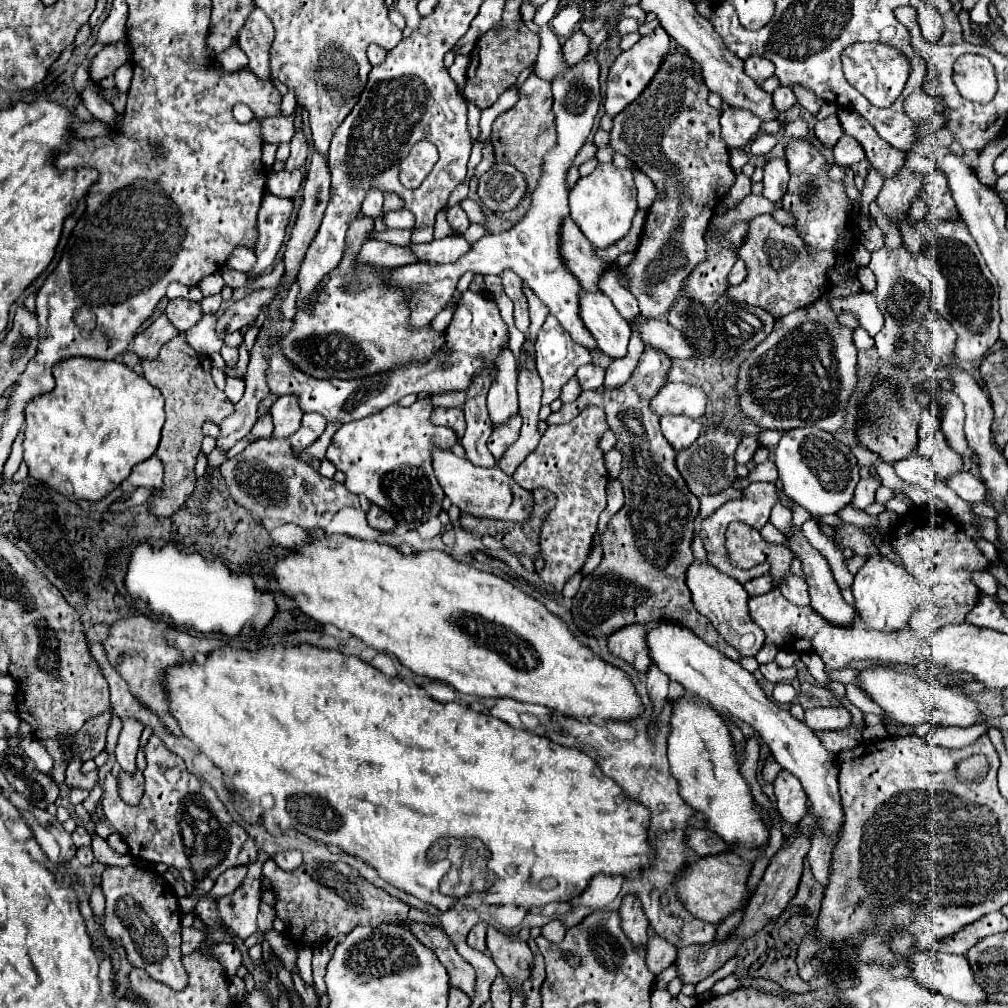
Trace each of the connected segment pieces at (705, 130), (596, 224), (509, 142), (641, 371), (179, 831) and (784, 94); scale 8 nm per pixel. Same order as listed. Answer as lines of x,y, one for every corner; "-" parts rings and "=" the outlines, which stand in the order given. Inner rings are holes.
671,49
665,65
661,65
649,89
645,89
637,101
633,101
613,119
611,129
609,145
617,153
627,155
635,167
643,171
657,185
657,189
661,189
661,193
665,193
661,201
651,205
637,255
627,269
631,281
629,291
639,301
641,315
649,315
653,319
663,317
669,311
671,303
681,291
681,283
685,283
685,277
693,271
693,265
697,265
697,261
705,261
705,229
709,227
709,221
715,215
715,207
721,203
721,197
725,197
725,189
729,189
729,181
733,181
735,175
729,163
729,151
721,139
719,111
709,107
709,89
693,79
691,63
693,61
687,55
677,55
=
599,163
591,175
581,177
571,189
571,219
597,249
605,249
627,235
631,219
637,211
635,197
637,189
633,183
633,173
629,169
619,169
613,163
=
531,75
519,91
519,101
511,109
501,113
493,123
491,141
495,147
495,163
509,163
517,167
525,175
527,191
533,191
537,187
535,183
541,177
541,157
555,145
555,121
551,105
551,83
=
645,345
645,351
631,375
631,379
621,387
621,389
605,389
599,387
597,391
583,391
573,403
563,405
557,413
551,413
547,417
549,425
559,425
559,423
569,423
575,419
583,407
597,405
603,407
607,413
607,423
611,431
617,437
615,449
623,453
623,471
619,475
619,481
623,483
625,491
625,505
621,507
619,513
613,515
609,521
607,531
603,533
603,561
593,569
581,583
579,593
573,597
573,619
577,627
583,633
593,633
605,635
613,633
625,625
631,623
641,623
641,621
673,621
681,623
687,629
691,629
695,635
699,635
705,643
713,645
717,651
721,651
725,657
739,661
739,653
721,637
717,637
715,629
697,613
691,601
691,593
685,585
687,569
693,563
693,553
691,553
691,541
695,535
693,521
699,513
699,499
689,493
681,473
675,467
675,449
665,441
659,429
659,417
657,413
651,411
651,399
659,393
659,389
667,383
667,373
671,369
673,361
661,351
661,349
651,349
651,345
=
157,735
149,737
145,757
145,793
139,807
125,805
119,799
111,773
105,775
101,799
105,821
117,829
134,858
148,863
165,863
173,869
187,869
189,879
199,889
211,889
217,877
229,867
249,865
257,859
253,839
241,825
229,823
229,811
219,801
217,793
209,785
203,785
199,777
191,775
185,769
183,759
171,753
=
777,87
773,93
773,103
775,103
777,111
787,111
789,107
793,107
797,103
797,97
791,87

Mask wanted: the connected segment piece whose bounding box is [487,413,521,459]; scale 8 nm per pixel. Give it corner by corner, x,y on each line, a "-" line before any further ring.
513,415
509,417
503,425
497,425
487,441
487,447
489,451
493,453
493,457
501,457
501,453
505,453
505,449
517,439
517,433
521,429
521,415

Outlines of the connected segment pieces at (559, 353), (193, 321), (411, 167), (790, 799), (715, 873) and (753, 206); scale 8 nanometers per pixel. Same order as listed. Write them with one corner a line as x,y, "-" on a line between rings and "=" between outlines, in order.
549,315
539,331
537,343
535,343
535,351
537,351
537,371
541,375
543,381
543,405
549,405
551,401
555,401
561,393
561,387
575,375
575,371
585,365
591,363
591,353
587,349
581,349
579,345
573,345
573,339
569,337
569,333
565,333
565,329
561,329
561,325
557,325
557,319
553,315
=
173,299
167,303
167,319
173,323
173,327
177,327
181,333
191,329
193,325
197,325
197,321
203,317
199,303
191,303
191,301
181,301
181,299
=
427,140
417,141
409,155
399,162
400,182
409,189
415,189
431,172
439,155
437,149
=
781,769
773,785
775,785
775,797
777,797
777,807
781,817
787,823
797,825
797,821
801,821
801,817
805,817
807,813
807,793
803,791
797,777
793,777
785,769
=
723,853
721,857
699,857
693,863
693,869
689,869
685,877
677,879
677,891
681,893
683,897
681,901
685,901
685,907
693,915
697,915
707,923
719,925
725,917
745,907
749,897
747,879
751,875
751,869
753,869
753,863
735,853
=
751,193
751,195
747,195
735,209
729,209
727,215
723,215
723,217
715,215
715,217
713,217
713,225
717,225
717,229
723,231
723,229
731,227
731,225
737,223
737,221
747,221
747,219
751,219
751,217
755,217
755,215
773,213
773,211
777,211
777,209
782,209
781,203
769,203
769,201
765,201
761,195
753,195
753,193

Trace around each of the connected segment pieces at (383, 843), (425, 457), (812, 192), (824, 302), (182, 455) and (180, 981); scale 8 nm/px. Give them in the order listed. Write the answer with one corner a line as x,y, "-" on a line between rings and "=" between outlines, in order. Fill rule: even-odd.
229,645
217,649
217,653
211,653
205,661
205,665
179,665
169,669
169,677
165,683
165,689
169,689
169,701
173,715
177,717
181,731
185,737
189,737
201,753
207,753
211,761
217,763
217,767
231,777
231,783
235,787
233,803
235,809
249,821
249,823
261,823
269,833
283,833
285,829
295,829
319,843
337,845
343,853
353,855
369,863
381,879
391,883
393,887
421,899
423,903
429,903
437,907
439,911
447,911
457,903
457,897
447,897
439,893
439,881
450,869
448,860
431,863
427,859
427,849
437,839
481,839
487,849
491,851
491,871
495,873
495,885
487,889
487,899
483,897
481,903
485,905
517,905
525,909
537,909
545,907
547,903
571,903
577,899
587,887
589,881
603,873
603,875
625,875
635,869
649,869
649,865
655,859
655,851
647,839
649,829
649,809
627,797
623,789
601,773
599,765
585,755
579,749
569,749
563,745
553,743
547,737
539,737
531,731
515,729
501,719
495,719
485,713
477,713
467,705
459,705
457,701
441,703
431,699
423,689
413,687
413,695
407,695
405,689
399,689
393,679
387,679
381,671
371,667
369,663
363,663
359,657
343,655
339,651
323,651
313,645
297,645
297,647
261,647
257,651
245,651
245,649
233,649
=
417,399
411,407
401,407
399,403
393,403
385,407
381,413
369,415
365,419
345,423
331,439
331,445
327,447
325,459
329,459
339,471
345,473
345,489
355,495
365,495
371,503
379,505
381,509
389,511
399,525
405,525
409,529
419,527
429,517
437,517
441,513
441,501
445,497
439,481
433,477
431,467
431,449
441,447
449,449
451,445
459,443
457,435
449,427
437,427
429,421
429,415
433,411
433,405
429,399
=
791,139
789,147
785,149
785,155
787,155
791,179
787,193
783,197
783,209
795,215
797,219
795,229
809,245
809,251
821,251
821,249
835,251
835,243
843,227
847,225
847,213
845,213
847,195
841,181
833,183
827,179
825,157
807,139
=
847,279
813,305
777,319
773,333
747,357
739,369
737,393
743,411
757,425
781,431
805,425
817,425
829,433
841,431
843,409
857,383
857,347
853,343
853,329
837,321
837,313
829,309
829,301
833,297
849,297
859,289
861,283
857,279
=
173,337
167,341
159,357
155,361
141,361
143,365
143,377
159,387
159,391
165,397
165,425
161,431
161,443
157,449
157,457
165,465
165,477
163,477
163,489
161,489
161,501
159,503
147,503
149,513
155,517
171,517
181,509
181,505
191,497
195,489
195,461
201,449
201,425
205,419
211,419
215,423
229,417
233,411
233,403
227,399
223,391
219,391
211,379
211,359
207,355
197,353
191,349
183,337
=
137,865
105,867
101,887
105,893
105,931
117,945
127,951
129,963
133,967
145,969
153,979
169,985
171,989
183,989
187,977
181,965
181,911
173,887
163,879
163,875

